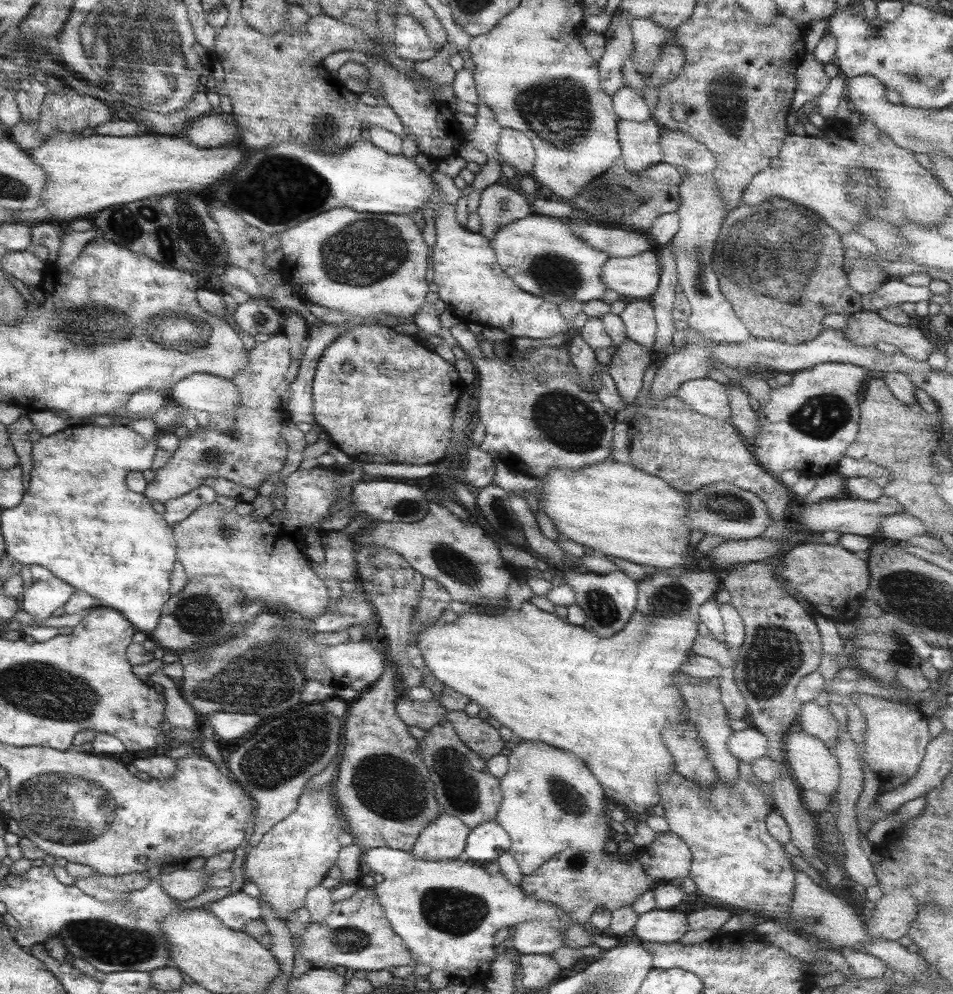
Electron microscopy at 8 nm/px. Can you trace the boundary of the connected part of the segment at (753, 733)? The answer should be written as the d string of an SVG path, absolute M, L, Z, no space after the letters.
M753 728L732 731L726 742L728 751L741 762L749 764L766 756L766 738Z

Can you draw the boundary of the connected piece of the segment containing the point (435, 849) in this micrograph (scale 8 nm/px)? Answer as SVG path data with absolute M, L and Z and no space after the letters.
M441 813L421 829L409 853L426 861L460 858L469 831L456 816Z

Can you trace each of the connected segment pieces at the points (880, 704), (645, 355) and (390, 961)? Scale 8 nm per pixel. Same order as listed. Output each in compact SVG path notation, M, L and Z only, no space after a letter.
M852 692L850 699L865 718L861 758L867 768L884 783L894 776L911 777L923 760L927 743L932 739L926 716L919 711L909 710L900 702L887 702L887 699L873 698L873 695Z
M625 339L616 346L604 369L626 406L639 394L645 368L655 361L656 358L648 348L632 340Z
M360 885L349 898L332 903L329 916L325 919L325 928L323 928L323 924L308 924L301 936L292 936L291 934L291 938L294 952L305 957L313 969L333 970L336 966L343 966L344 969L363 970L369 973L377 970L389 970L390 967L396 966L414 966L413 957L407 952L403 941L392 931L374 892L371 888Z

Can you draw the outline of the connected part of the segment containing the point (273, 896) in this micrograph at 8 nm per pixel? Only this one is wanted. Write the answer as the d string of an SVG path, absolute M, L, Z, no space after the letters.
M309 781L304 786L296 802L296 807L291 814L283 820L277 821L253 847L248 847L247 855L242 863L243 877L248 882L253 882L260 890L259 896L281 920L291 916L296 910L304 908L305 894L310 888L320 884L320 880L327 875L328 868L333 866L341 846L337 842L337 833L345 830L342 816L332 799L330 784L323 785L321 789L311 787Z

